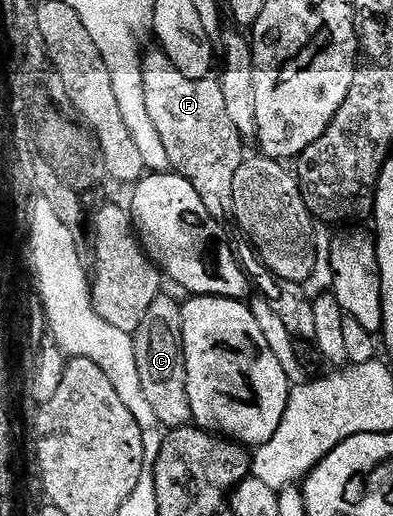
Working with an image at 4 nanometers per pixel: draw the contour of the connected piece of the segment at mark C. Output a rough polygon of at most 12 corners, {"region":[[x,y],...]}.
{"region":[[153,299],[133,336],[149,407],[168,430],[192,416],[182,304]]}

